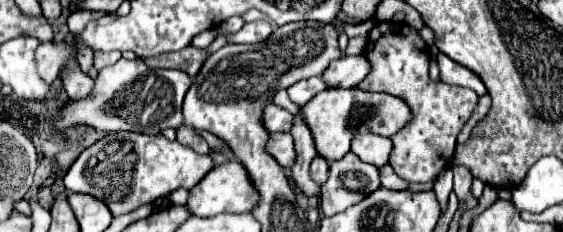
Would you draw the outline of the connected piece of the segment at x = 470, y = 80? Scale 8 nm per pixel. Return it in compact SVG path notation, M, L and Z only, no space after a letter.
M445 53L437 55L437 63L441 69L441 81L449 83L449 85L459 85L459 87L469 87L473 89L477 95L485 95L487 89L483 85L483 81L467 67L461 67L459 63L455 63L453 59L449 59Z

